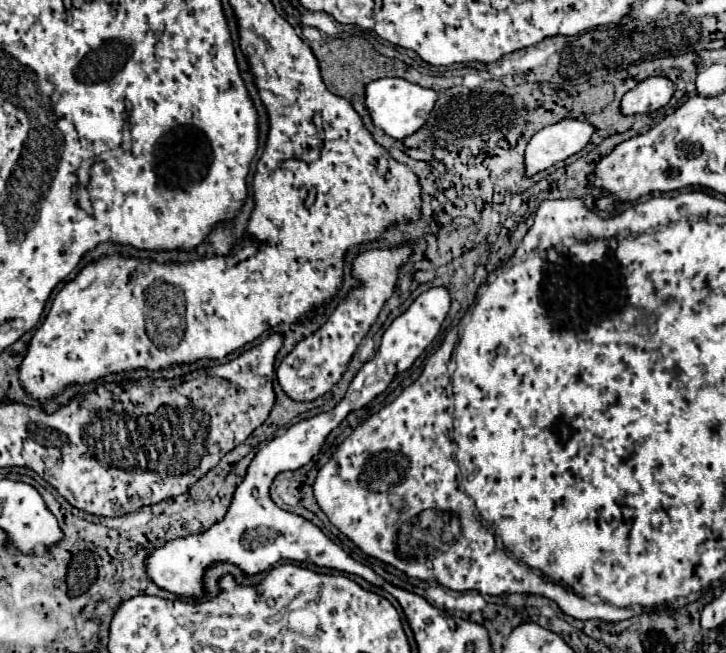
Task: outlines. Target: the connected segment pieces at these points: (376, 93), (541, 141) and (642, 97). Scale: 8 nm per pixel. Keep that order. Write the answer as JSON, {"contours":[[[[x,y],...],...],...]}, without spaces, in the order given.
{"contours":[[[[381,78],[367,84],[365,88],[365,106],[371,114],[373,124],[383,128],[385,134],[395,140],[415,134],[427,122],[429,112],[433,110],[435,102],[437,102],[435,90],[407,82],[405,78]]],[[[565,118],[555,124],[539,130],[527,144],[525,166],[527,174],[533,176],[541,170],[551,168],[555,162],[561,162],[589,144],[595,126],[577,118]]],[[[651,76],[629,90],[621,100],[623,114],[649,114],[663,108],[675,92],[675,86],[665,76]]]]}

